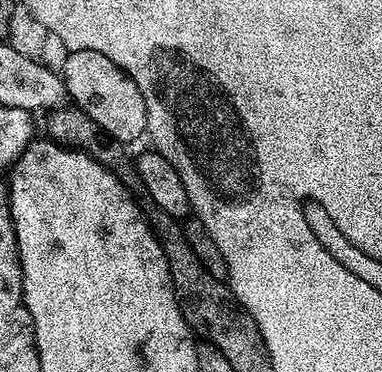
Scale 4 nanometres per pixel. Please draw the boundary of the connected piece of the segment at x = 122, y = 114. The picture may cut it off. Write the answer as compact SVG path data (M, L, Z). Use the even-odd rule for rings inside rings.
M75 49L68 54L65 66L59 72L65 79L65 92L70 102L74 101L80 112L92 119L94 126L105 129L122 143L130 143L137 136L146 132L147 107L143 103L143 95L139 87L116 65L107 59L107 55L99 55L99 51Z

